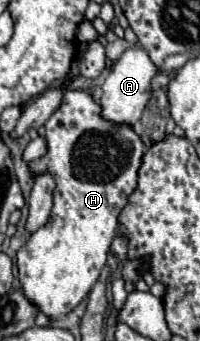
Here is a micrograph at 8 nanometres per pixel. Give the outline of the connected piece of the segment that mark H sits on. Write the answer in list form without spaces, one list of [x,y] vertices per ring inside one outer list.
[[[68,89],[68,91],[64,91],[64,97],[62,97],[60,107],[50,115],[50,119],[46,121],[44,127],[46,127],[44,139],[46,139],[46,143],[48,143],[48,151],[46,151],[44,157],[34,159],[34,161],[30,163],[30,173],[32,173],[32,175],[44,175],[44,173],[48,173],[48,175],[54,177],[54,181],[56,181],[54,195],[52,195],[54,207],[52,207],[52,215],[50,215],[48,223],[46,223],[44,227],[40,227],[36,233],[32,233],[30,239],[28,239],[28,243],[18,251],[18,279],[20,279],[20,285],[22,285],[24,295],[26,295],[32,303],[36,303],[42,313],[46,313],[50,319],[56,319],[56,317],[60,317],[60,315],[70,313],[70,311],[88,295],[88,291],[92,289],[92,285],[98,281],[100,271],[102,271],[102,267],[106,265],[106,255],[108,255],[110,243],[112,243],[112,239],[118,235],[118,215],[120,215],[122,207],[126,207],[128,195],[130,195],[130,193],[134,191],[134,187],[138,185],[138,167],[142,165],[144,143],[142,143],[142,139],[136,135],[136,131],[134,131],[130,125],[110,123],[108,119],[102,119],[102,107],[98,107],[98,101],[92,97],[90,91],[82,91],[82,89]]]

